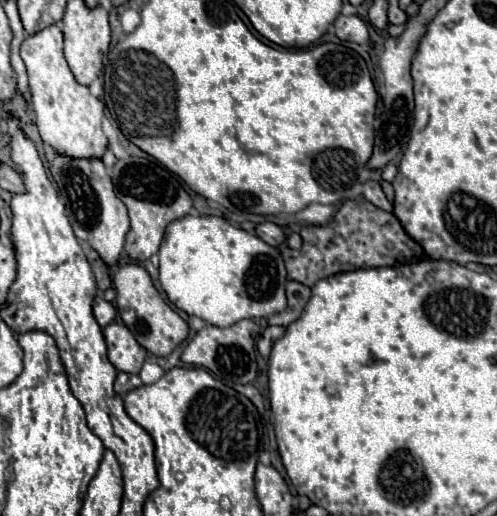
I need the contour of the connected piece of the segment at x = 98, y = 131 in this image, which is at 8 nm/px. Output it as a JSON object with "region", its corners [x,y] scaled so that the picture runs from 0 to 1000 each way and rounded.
{"region":[[[97,50],[72,70],[44,81],[40,109],[52,124],[60,151],[60,190],[72,217],[80,267],[121,302],[141,306],[205,306],[217,287],[217,267],[205,256],[209,205],[181,182],[173,167],[153,163],[137,120],[125,105],[125,62],[117,50]]]}

